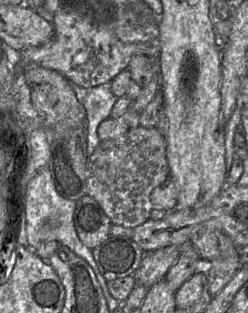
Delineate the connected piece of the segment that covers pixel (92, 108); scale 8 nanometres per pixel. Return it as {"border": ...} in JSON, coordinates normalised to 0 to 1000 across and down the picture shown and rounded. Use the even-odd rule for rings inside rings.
{"border":[[[448,265],[331,284],[302,281],[306,307],[347,355],[351,403],[351,495],[363,498],[403,460],[395,406],[403,393],[435,377],[472,310],[448,288]]]}

